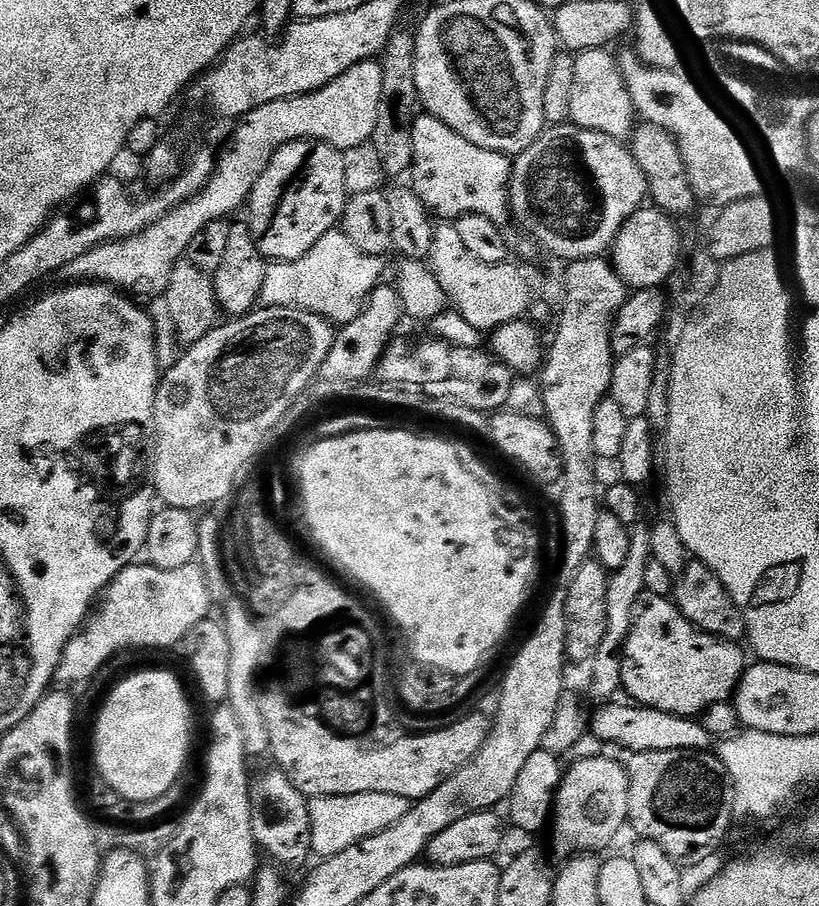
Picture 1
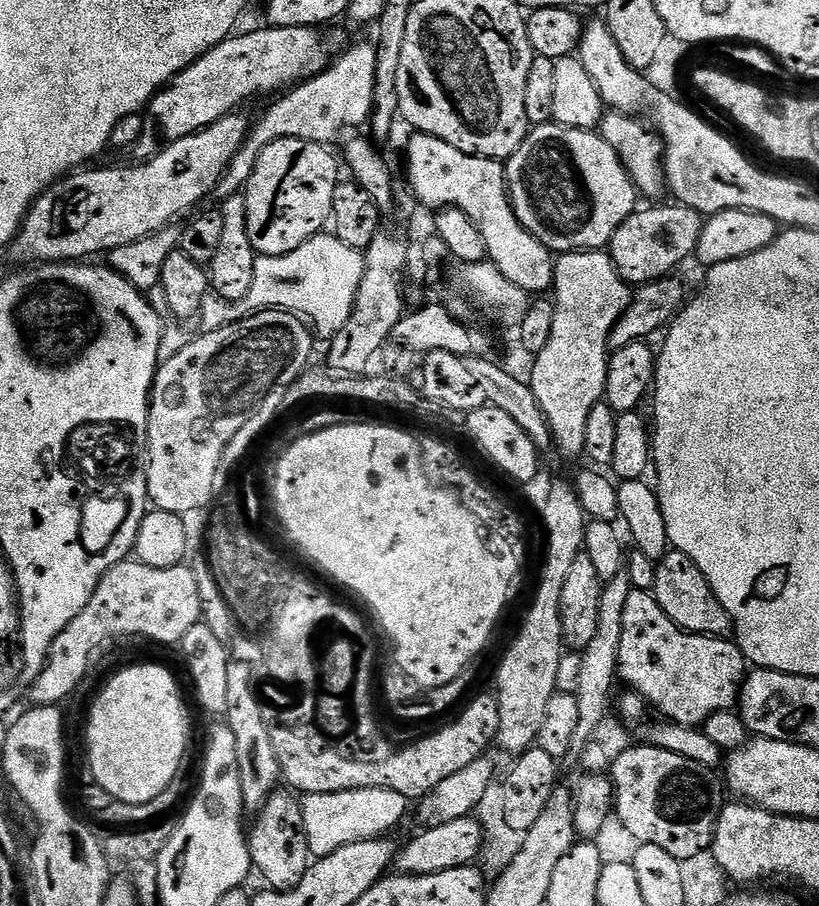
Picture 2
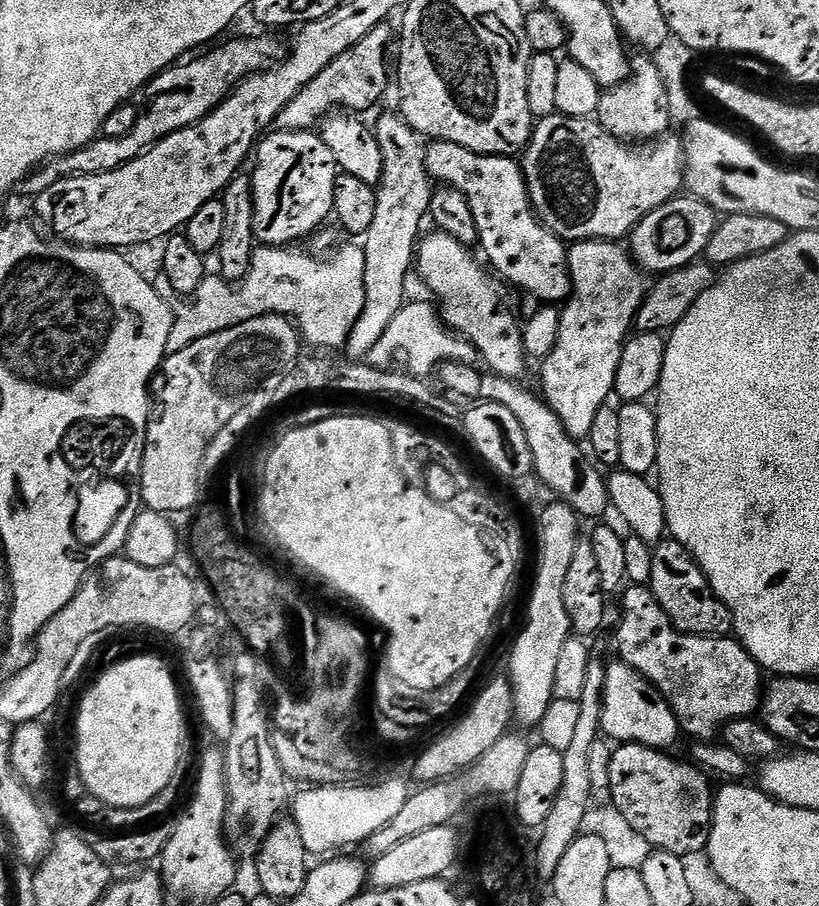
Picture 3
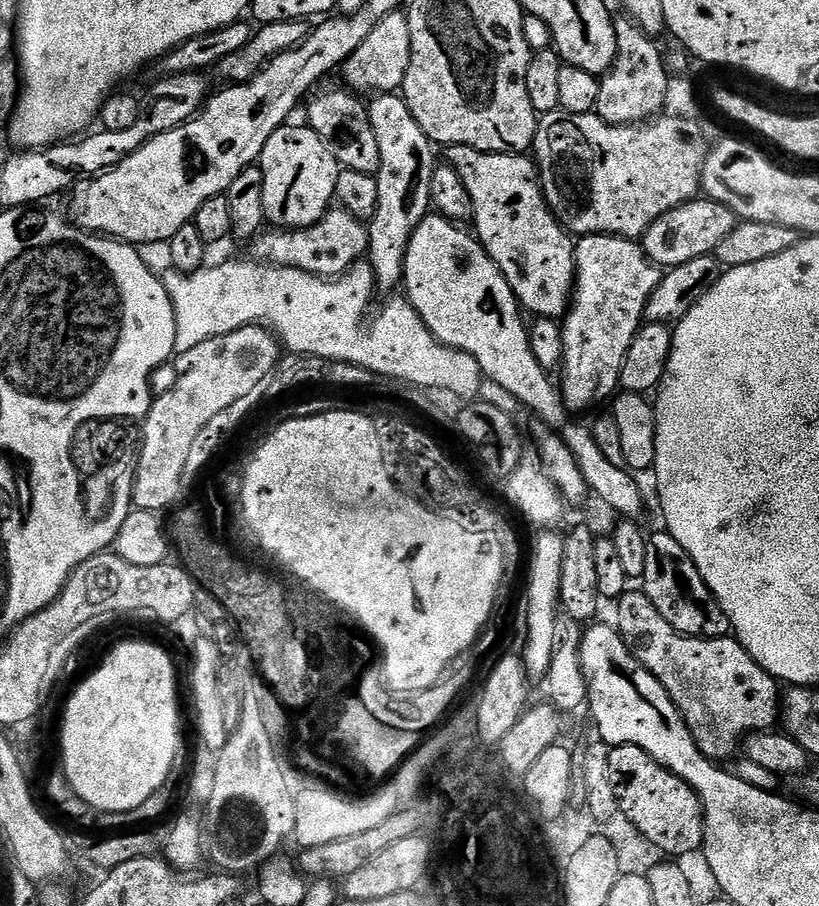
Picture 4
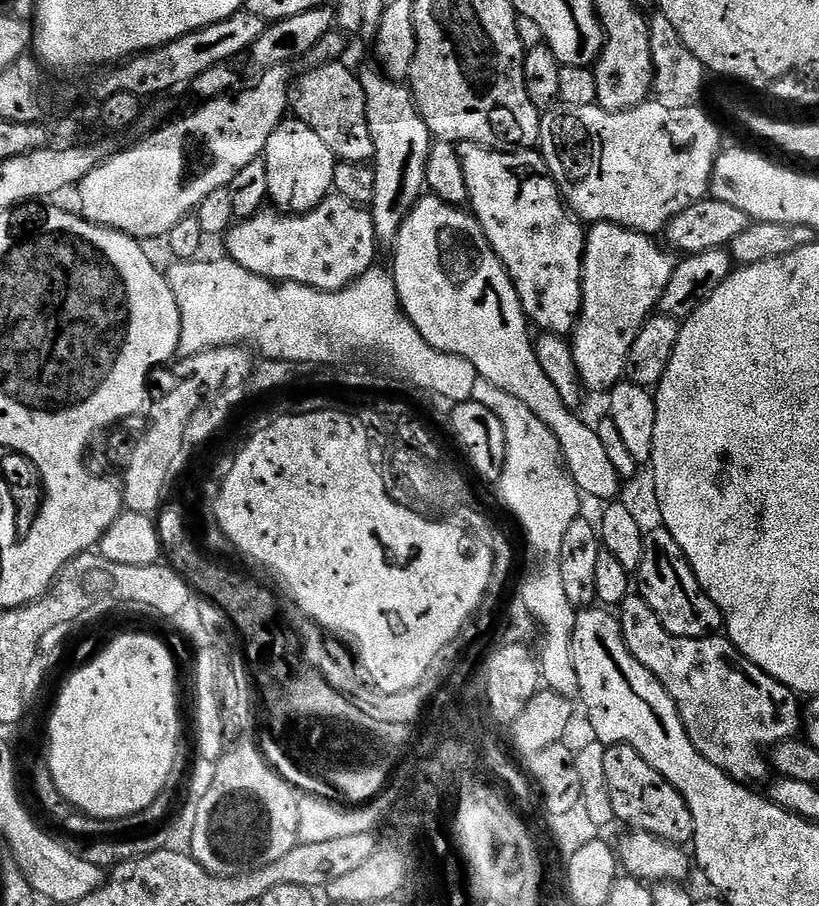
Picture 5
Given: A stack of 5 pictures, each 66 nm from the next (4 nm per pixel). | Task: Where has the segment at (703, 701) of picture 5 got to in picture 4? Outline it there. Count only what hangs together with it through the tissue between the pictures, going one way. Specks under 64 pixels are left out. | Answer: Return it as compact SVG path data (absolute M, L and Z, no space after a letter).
M642 590L624 592L615 601L614 608L615 627L630 654L662 682L703 756L713 762L731 761L744 737L777 727L782 716L782 692L776 689L778 681L731 635L716 640L683 636L654 610L654 602Z

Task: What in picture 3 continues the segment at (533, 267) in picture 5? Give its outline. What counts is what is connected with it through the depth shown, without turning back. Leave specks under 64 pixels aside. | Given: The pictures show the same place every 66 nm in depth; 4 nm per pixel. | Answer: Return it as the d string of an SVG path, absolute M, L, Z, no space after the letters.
M445 140L429 143L427 149L426 166L428 175L433 181L466 194L470 210L474 210L474 222L478 222L480 244L488 255L487 263L505 281L508 279L514 287L521 288L526 295L533 296L536 300L545 300L543 302L545 305L556 306L567 300L572 295L572 279L568 273L568 248L565 241L560 240L553 232L549 232L532 211L523 167L511 156L483 156Z

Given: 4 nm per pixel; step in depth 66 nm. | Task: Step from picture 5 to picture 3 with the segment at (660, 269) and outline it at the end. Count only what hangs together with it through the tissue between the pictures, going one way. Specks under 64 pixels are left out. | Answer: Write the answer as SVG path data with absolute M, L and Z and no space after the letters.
M582 240L568 248L572 295L563 301L562 311L559 313L557 344L552 353L542 360L544 369L540 372L541 389L539 388L542 399L561 420L569 436L579 442L589 439L598 410L609 403L608 395L613 395L622 350L637 323L639 310L645 300L645 273L633 260L631 251L627 247L620 247L624 246L610 240Z

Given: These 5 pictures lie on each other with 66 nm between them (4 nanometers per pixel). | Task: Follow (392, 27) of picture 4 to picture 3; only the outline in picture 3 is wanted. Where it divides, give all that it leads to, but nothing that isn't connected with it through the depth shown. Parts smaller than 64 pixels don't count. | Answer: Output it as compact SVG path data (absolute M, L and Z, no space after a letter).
M385 22L370 30L358 46L350 46L346 54L338 54L318 78L314 78L278 114L275 127L281 132L306 132L328 119L337 110L363 114L384 96L388 88L388 47L394 44L394 28Z

